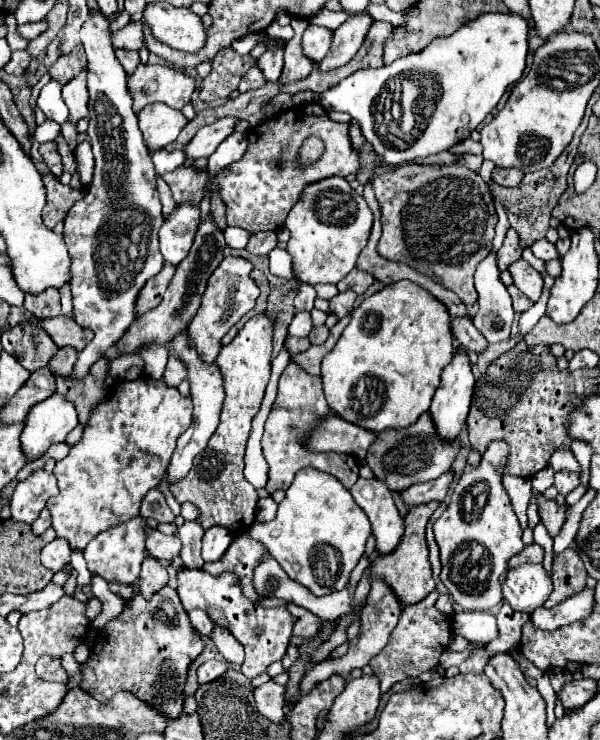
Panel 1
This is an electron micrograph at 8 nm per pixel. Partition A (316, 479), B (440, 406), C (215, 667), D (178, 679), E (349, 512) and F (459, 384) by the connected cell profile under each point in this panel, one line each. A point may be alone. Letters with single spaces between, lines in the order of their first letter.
A E
B F
C
D

